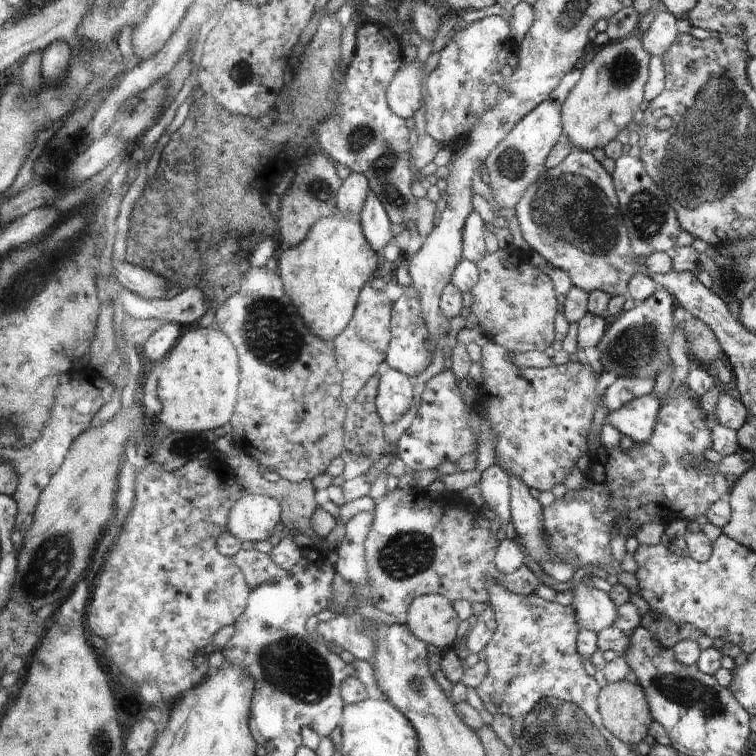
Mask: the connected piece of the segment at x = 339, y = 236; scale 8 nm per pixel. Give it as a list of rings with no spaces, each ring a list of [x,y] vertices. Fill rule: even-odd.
[[[339,210],[321,218],[301,246],[277,250],[277,268],[285,282],[285,290],[301,310],[301,316],[309,322],[311,330],[327,342],[333,342],[353,322],[361,290],[375,276],[379,260],[381,254],[369,244],[363,224]]]

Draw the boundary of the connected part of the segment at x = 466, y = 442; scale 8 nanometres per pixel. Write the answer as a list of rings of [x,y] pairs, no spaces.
[[[443,370],[425,384],[417,416],[397,444],[399,464],[409,466],[413,472],[437,470],[443,462],[457,464],[459,460],[475,452],[475,440],[479,440],[479,436],[475,436],[469,426],[469,404],[463,400],[459,378],[453,370]]]

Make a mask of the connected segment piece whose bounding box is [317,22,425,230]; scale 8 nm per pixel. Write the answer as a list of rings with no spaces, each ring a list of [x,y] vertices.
[[[365,22],[355,38],[355,52],[349,70],[343,78],[339,96],[339,110],[335,120],[321,128],[319,152],[333,162],[347,164],[355,174],[365,174],[371,182],[371,190],[379,194],[379,200],[387,208],[393,228],[411,228],[419,220],[419,198],[413,196],[411,186],[419,184],[425,176],[413,164],[413,140],[415,132],[409,130],[405,118],[393,112],[389,106],[389,86],[403,62],[403,44],[393,34],[391,26]]]

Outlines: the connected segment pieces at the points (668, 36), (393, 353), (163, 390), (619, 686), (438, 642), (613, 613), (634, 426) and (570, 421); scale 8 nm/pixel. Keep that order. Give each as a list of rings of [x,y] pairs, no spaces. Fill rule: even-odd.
[[[657,12],[651,26],[643,32],[641,38],[641,46],[645,48],[645,52],[655,54],[655,56],[663,56],[669,46],[677,40],[677,30],[675,30],[675,18],[671,16],[671,12]]]
[[[415,286],[403,288],[403,296],[395,302],[393,306],[393,342],[389,346],[389,358],[387,364],[393,370],[401,370],[409,374],[411,378],[417,378],[429,364],[431,364],[431,354],[429,354],[429,326],[425,322],[425,312],[421,306],[421,294],[417,292]]]
[[[197,324],[185,328],[183,338],[159,366],[157,376],[159,398],[165,406],[159,420],[171,430],[211,432],[233,422],[241,392],[241,356],[233,338],[221,326],[205,328]]]
[[[623,680],[601,688],[601,714],[605,714],[605,726],[609,726],[613,734],[621,734],[619,738],[625,744],[637,744],[647,734],[651,722],[647,704],[641,684]]]
[[[419,596],[409,606],[405,624],[417,638],[427,642],[431,650],[439,652],[451,648],[457,640],[457,628],[461,624],[453,600],[447,596]]]
[[[579,576],[579,582],[573,588],[571,606],[577,610],[577,624],[581,624],[583,630],[593,630],[595,634],[607,630],[617,620],[617,606],[609,594],[597,590],[595,586],[587,588],[583,576]]]
[[[649,392],[647,396],[633,398],[633,400],[629,400],[627,404],[623,404],[619,410],[605,414],[605,422],[601,424],[601,428],[603,428],[605,424],[609,424],[609,426],[617,428],[617,430],[623,434],[623,438],[625,438],[625,440],[647,442],[647,440],[651,438],[651,434],[653,434],[653,428],[655,428],[655,422],[657,422],[659,408],[661,408],[661,400],[659,400],[653,392]]]
[[[493,342],[481,346],[481,374],[485,386],[483,390],[487,396],[485,414],[491,430],[497,434],[497,444],[491,450],[493,462],[509,476],[517,476],[519,480],[523,480],[525,486],[537,488],[539,492],[549,492],[553,484],[565,482],[565,478],[573,470],[575,460],[585,452],[591,416],[595,414],[599,400],[599,394],[595,392],[595,382],[599,380],[599,374],[595,374],[591,366],[583,366],[581,362],[567,362],[563,366],[551,368],[517,368],[513,362],[509,362],[509,354],[513,352]]]

